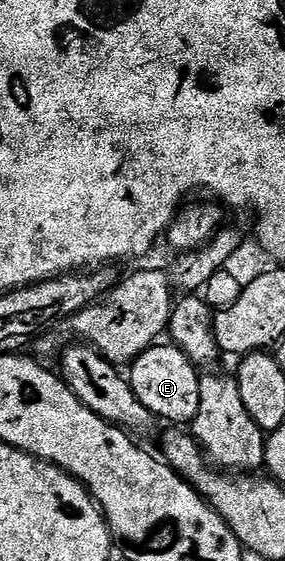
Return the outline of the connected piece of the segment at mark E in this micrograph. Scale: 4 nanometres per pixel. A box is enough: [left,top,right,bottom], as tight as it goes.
[127,342,201,426]

